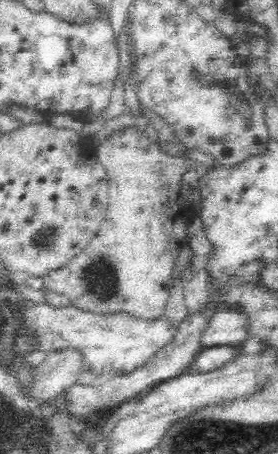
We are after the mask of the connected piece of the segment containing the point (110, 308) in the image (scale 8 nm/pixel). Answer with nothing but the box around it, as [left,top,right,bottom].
[43,127,199,321]

